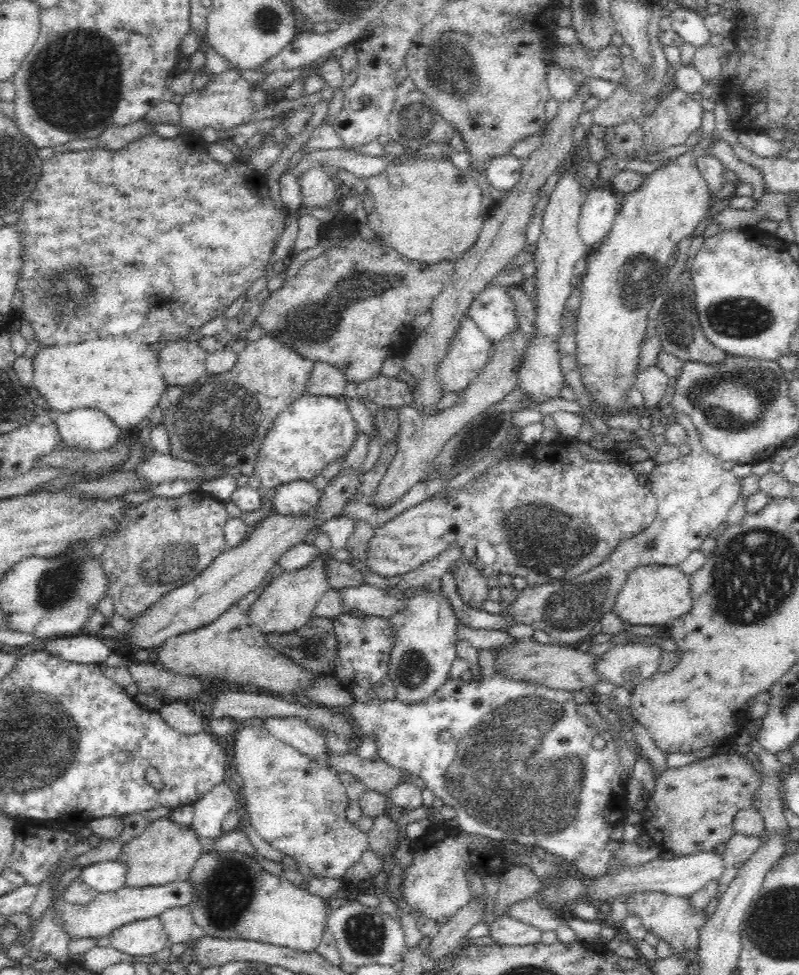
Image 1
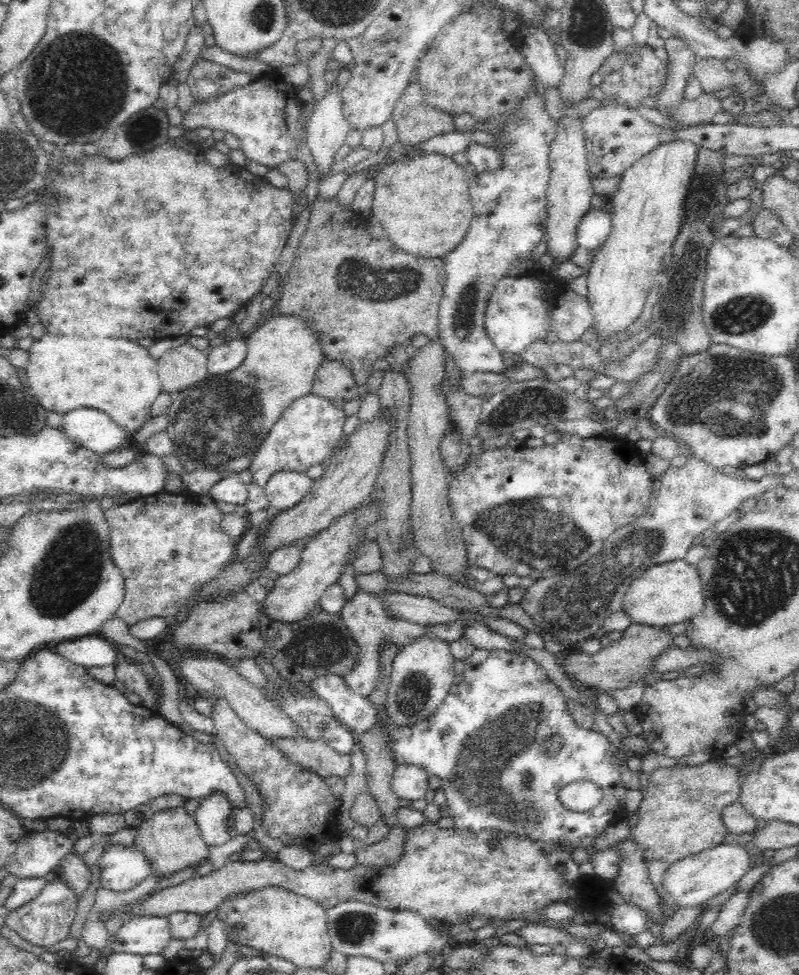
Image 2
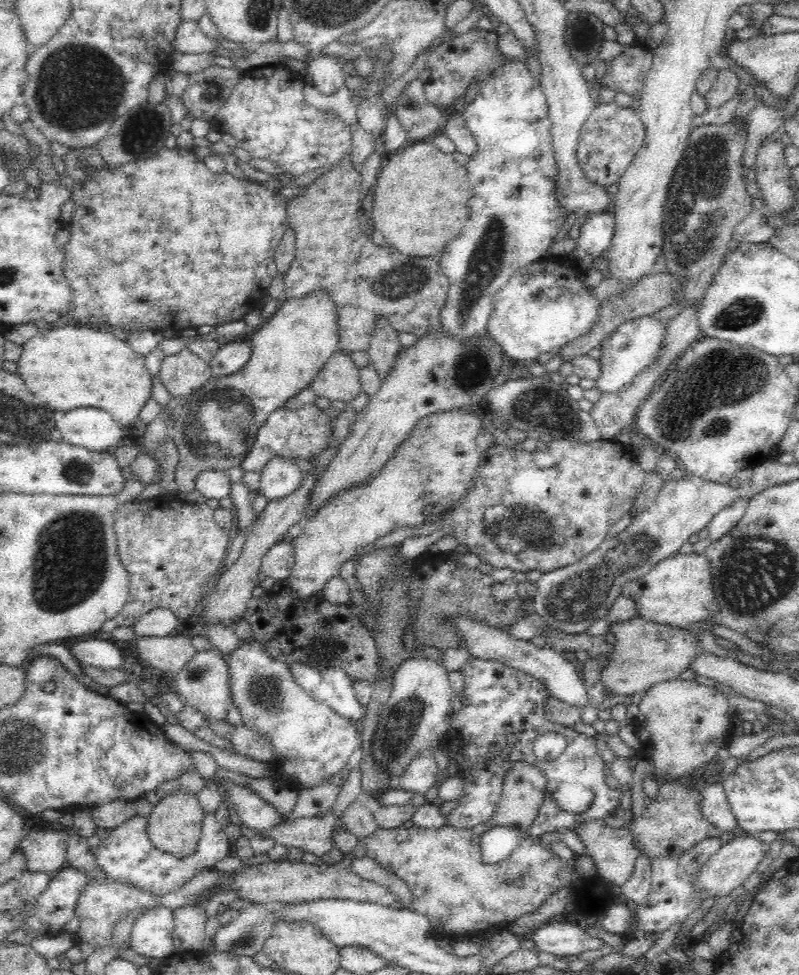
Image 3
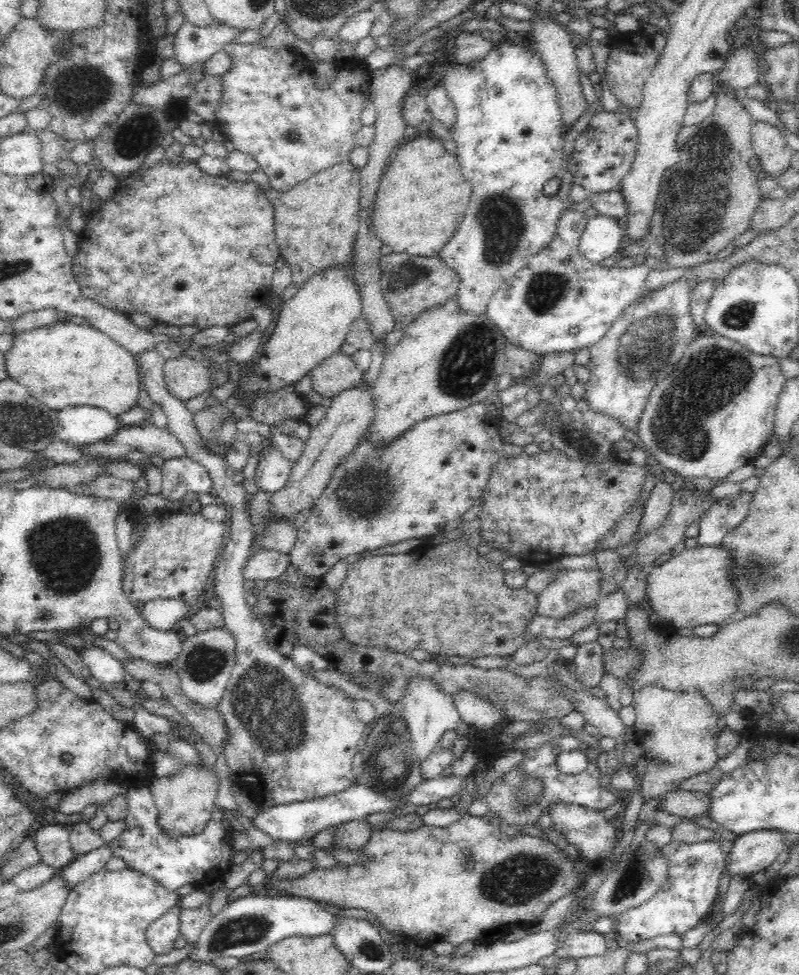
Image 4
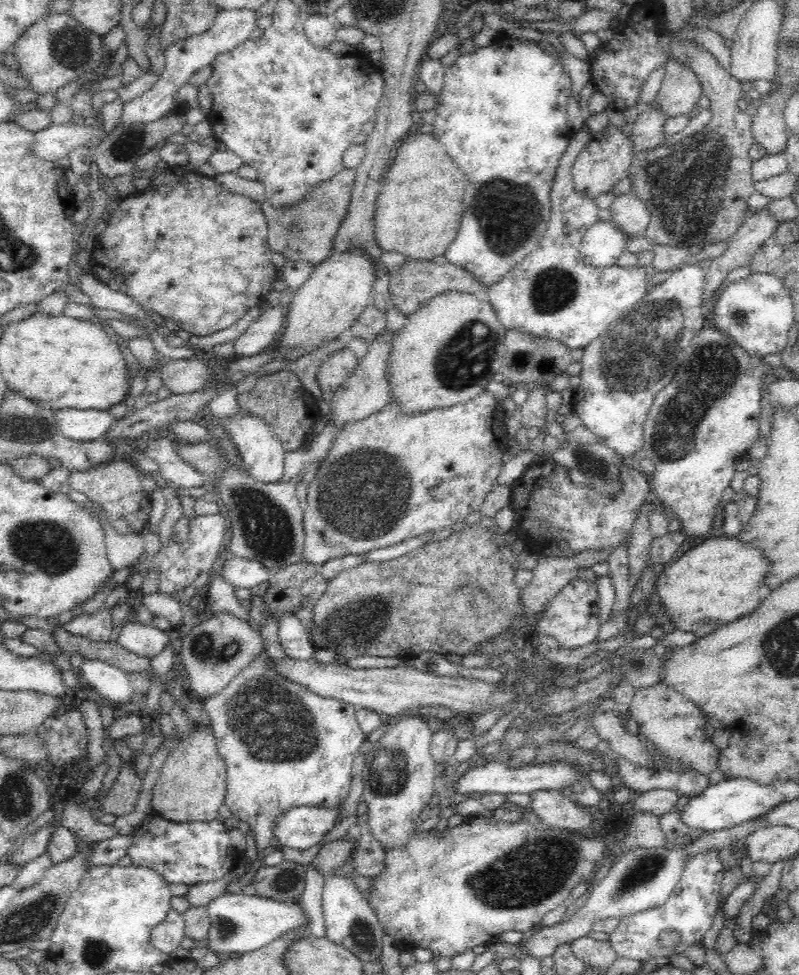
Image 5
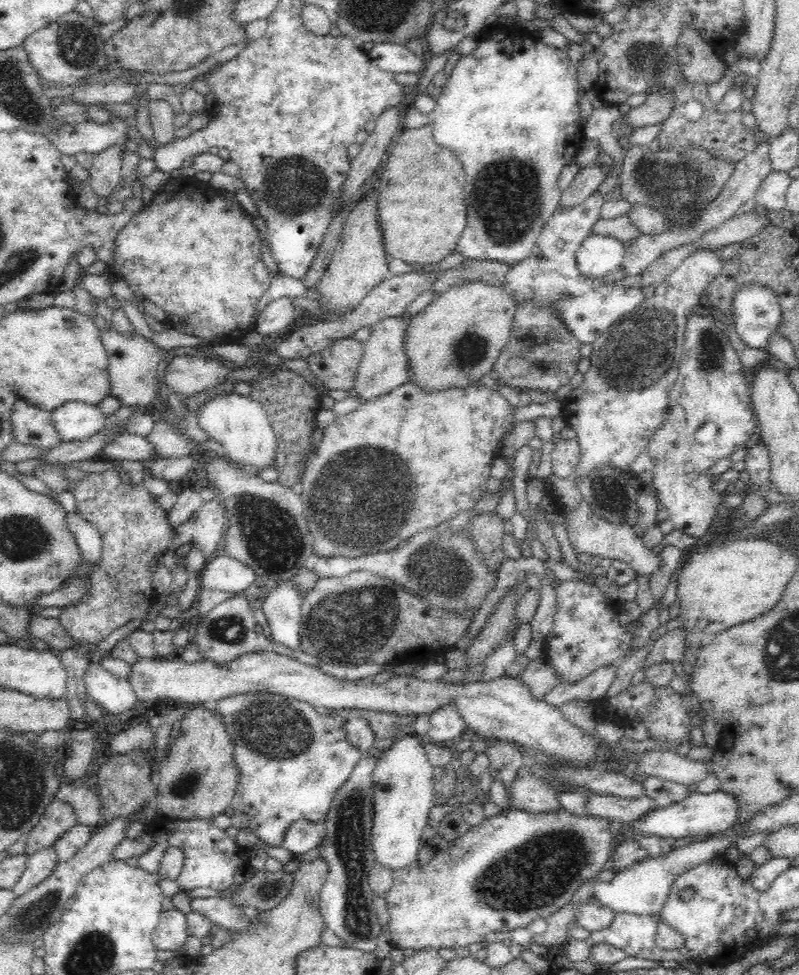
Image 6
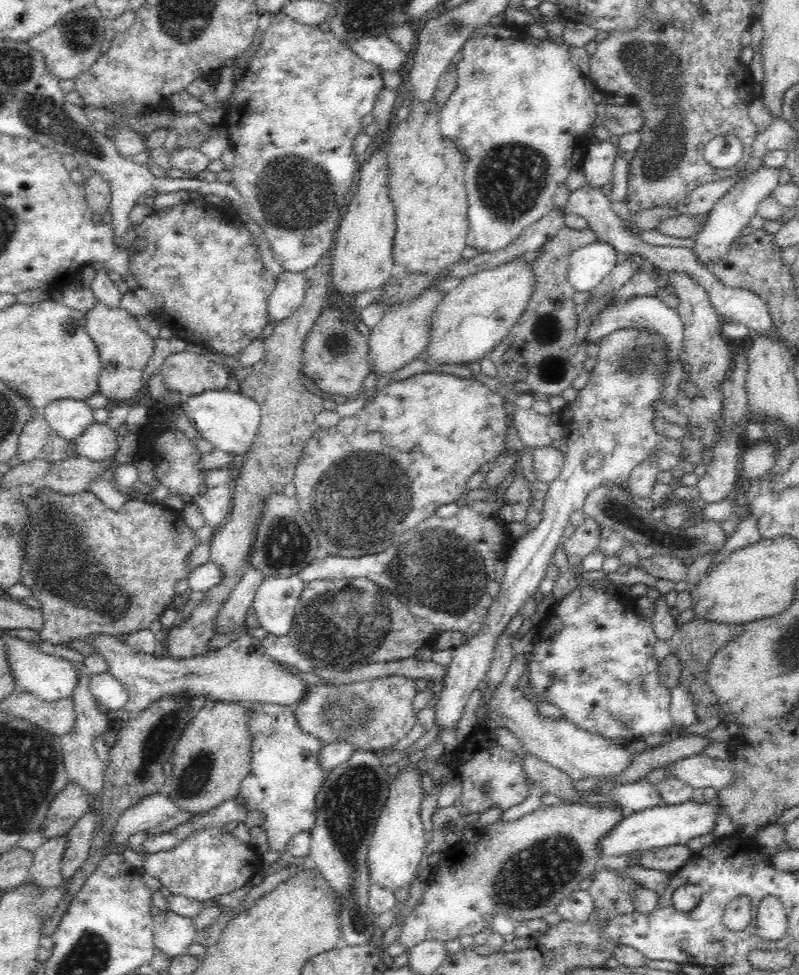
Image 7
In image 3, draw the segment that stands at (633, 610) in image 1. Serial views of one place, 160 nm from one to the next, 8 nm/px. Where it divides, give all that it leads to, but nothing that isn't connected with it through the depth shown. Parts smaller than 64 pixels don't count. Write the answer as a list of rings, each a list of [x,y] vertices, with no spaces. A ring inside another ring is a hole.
[[[705,553],[677,554],[657,563],[644,576],[623,584],[620,588],[620,594],[631,596],[636,601],[638,615],[644,620],[651,620],[658,624],[691,630],[695,623],[702,621],[708,622],[708,618],[714,616],[720,610],[718,604],[716,604],[716,600],[714,600],[714,589],[710,570],[712,570],[712,566],[710,566]]]

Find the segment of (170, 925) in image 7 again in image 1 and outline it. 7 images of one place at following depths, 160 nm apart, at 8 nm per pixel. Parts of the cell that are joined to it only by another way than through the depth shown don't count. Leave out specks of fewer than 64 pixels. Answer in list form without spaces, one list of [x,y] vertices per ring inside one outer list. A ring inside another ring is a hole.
[[[158,917],[124,924],[116,928],[109,939],[112,948],[132,957],[151,956],[168,943],[166,930]]]

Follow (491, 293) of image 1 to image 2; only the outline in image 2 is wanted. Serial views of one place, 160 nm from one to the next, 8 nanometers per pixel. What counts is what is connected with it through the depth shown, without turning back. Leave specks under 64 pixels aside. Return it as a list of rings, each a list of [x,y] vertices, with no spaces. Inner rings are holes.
[[[532,269],[523,274],[501,278],[496,283],[494,292],[489,296],[485,312],[485,327],[494,346],[501,352],[511,352],[520,356],[530,344],[545,340],[552,332],[553,298],[557,292],[566,287],[566,282],[556,277],[546,269],[542,280],[536,274],[530,274]]]

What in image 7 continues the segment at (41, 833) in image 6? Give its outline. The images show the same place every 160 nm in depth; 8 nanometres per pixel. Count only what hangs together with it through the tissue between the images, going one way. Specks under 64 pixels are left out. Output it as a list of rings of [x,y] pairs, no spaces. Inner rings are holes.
[[[68,782],[50,803],[41,826],[42,834],[45,838],[67,834],[91,806],[89,794],[81,786]]]

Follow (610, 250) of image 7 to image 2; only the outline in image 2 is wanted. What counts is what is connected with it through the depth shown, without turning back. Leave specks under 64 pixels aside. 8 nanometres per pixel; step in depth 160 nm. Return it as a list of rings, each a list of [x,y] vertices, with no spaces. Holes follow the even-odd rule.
[[[607,208],[588,212],[577,226],[578,246],[592,252],[599,249],[612,230],[612,216]]]

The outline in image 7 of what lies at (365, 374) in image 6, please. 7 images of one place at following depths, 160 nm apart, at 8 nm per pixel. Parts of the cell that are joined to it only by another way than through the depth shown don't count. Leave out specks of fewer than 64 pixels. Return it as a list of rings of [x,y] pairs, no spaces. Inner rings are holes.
[[[430,286],[418,296],[414,296],[410,302],[400,302],[400,304],[389,306],[369,335],[368,358],[374,372],[378,372],[380,377],[386,376],[425,352],[430,340],[432,313],[437,309],[438,303],[445,294],[444,290]]]

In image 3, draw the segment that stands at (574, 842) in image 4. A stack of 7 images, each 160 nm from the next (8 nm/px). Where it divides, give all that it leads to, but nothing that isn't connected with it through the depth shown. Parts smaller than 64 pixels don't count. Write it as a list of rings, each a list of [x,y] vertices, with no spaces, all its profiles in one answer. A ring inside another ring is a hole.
[[[596,818],[596,820],[582,820],[578,822],[572,831],[578,835],[584,847],[584,856],[590,856],[595,864],[596,872],[619,887],[628,880],[634,870],[634,860],[639,852],[634,845],[634,839],[631,830],[625,825],[614,825],[605,818]]]

